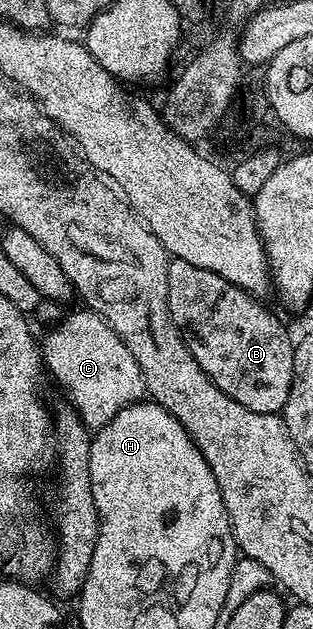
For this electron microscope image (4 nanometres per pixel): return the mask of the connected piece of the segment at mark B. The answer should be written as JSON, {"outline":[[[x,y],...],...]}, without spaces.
{"outline":[[[176,258],[169,262],[169,313],[197,365],[205,369],[205,373],[215,382],[217,389],[221,389],[221,393],[245,405],[245,409],[253,409],[253,413],[279,415],[293,385],[295,343],[287,336],[282,321],[259,303],[262,302],[256,296],[225,281],[225,277],[217,277],[217,273],[209,273],[209,269],[197,269],[197,265],[189,265],[189,261]]]}

